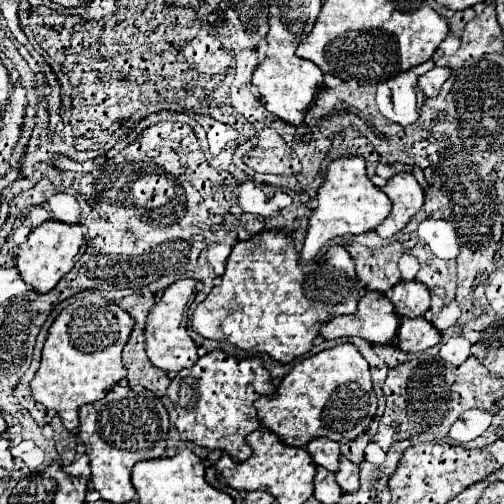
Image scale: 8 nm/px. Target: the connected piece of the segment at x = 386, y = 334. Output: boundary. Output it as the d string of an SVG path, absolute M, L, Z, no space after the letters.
M367 291L357 305L353 315L335 315L321 325L321 335L325 339L337 337L363 337L377 345L387 345L395 339L399 329L399 315L395 313L391 301L377 291Z

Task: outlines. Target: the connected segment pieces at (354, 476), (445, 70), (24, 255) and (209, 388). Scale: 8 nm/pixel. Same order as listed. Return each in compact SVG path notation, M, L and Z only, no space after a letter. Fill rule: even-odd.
M341 457L335 477L337 477L337 483L343 489L343 493L357 493L359 491L359 467L353 465L349 459Z
M435 65L435 67L429 69L425 75L419 77L419 87L421 87L421 91L423 91L427 97L433 97L433 95L439 93L441 85L447 81L449 75L451 75L451 69L449 69L447 65L443 65L443 67Z
M49 219L45 223L41 223L39 227L35 227L27 241L19 245L19 253L15 257L17 261L17 269L23 277L23 281L27 285L31 285L37 293L47 293L51 291L75 265L75 261L79 259L81 247L85 245L85 225L77 225L77 223L61 223L55 219Z
M215 349L199 357L197 365L181 369L171 381L167 395L179 413L175 427L183 441L193 441L207 449L221 449L235 461L245 461L251 455L245 437L259 429L253 401L259 395L269 395L273 391L271 375L263 367L261 357L235 359L225 355L221 349Z

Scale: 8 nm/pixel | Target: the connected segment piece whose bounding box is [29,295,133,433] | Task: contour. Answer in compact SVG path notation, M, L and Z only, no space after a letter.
M87 295L65 307L49 327L41 367L29 387L35 401L53 409L71 433L79 431L77 409L85 403L99 401L115 383L127 377L127 369L121 363L121 351L131 329L133 319L101 295Z

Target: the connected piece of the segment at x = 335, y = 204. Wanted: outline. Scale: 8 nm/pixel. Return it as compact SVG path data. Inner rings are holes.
M341 157L329 163L327 177L317 193L319 205L315 207L313 215L309 217L309 229L307 239L301 249L301 259L309 261L317 255L317 251L333 237L339 235L359 235L373 231L381 221L385 221L391 213L391 201L389 197L371 183L365 169L363 157Z

